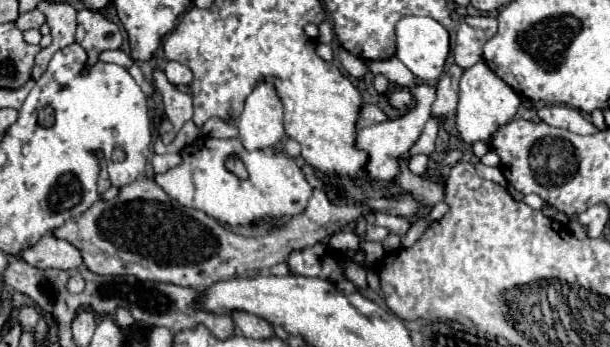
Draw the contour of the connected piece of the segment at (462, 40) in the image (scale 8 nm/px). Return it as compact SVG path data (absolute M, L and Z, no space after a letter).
M467 16L457 28L455 64L463 70L471 68L483 58L483 44L497 32L497 20L491 16Z

